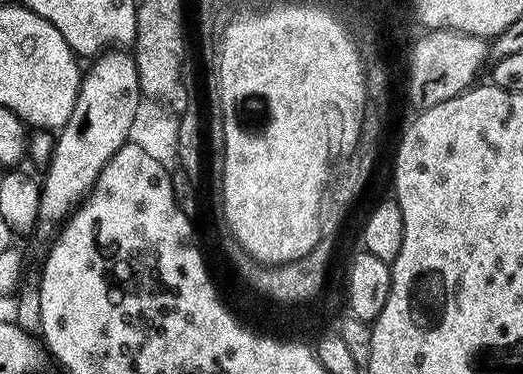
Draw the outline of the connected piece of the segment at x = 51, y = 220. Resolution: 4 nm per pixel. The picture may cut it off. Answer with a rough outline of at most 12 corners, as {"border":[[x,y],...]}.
{"border":[[110,48],[80,80],[39,195],[60,226],[128,142],[143,98],[134,56]]}

